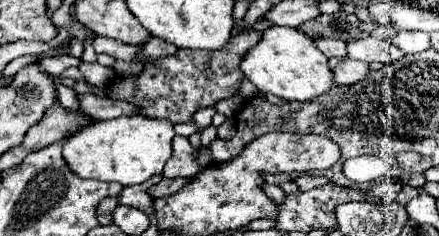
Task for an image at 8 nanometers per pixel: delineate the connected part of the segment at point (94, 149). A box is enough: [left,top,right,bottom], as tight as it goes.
[63,116,175,184]

